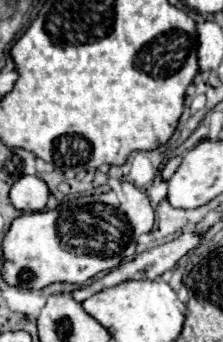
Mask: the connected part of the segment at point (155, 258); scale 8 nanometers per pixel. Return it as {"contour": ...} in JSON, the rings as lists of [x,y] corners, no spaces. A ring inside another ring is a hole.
{"contour":[[[184,232],[182,236],[178,236],[176,240],[150,248],[142,254],[138,254],[136,258],[124,262],[122,266],[114,268],[112,272],[108,272],[104,278],[96,280],[90,286],[78,288],[72,292],[72,298],[76,302],[84,302],[88,296],[104,290],[104,288],[112,288],[124,280],[142,280],[142,278],[156,278],[162,276],[164,272],[172,270],[174,264],[192,248],[196,248],[196,244],[200,242],[200,236],[194,232]]]}

